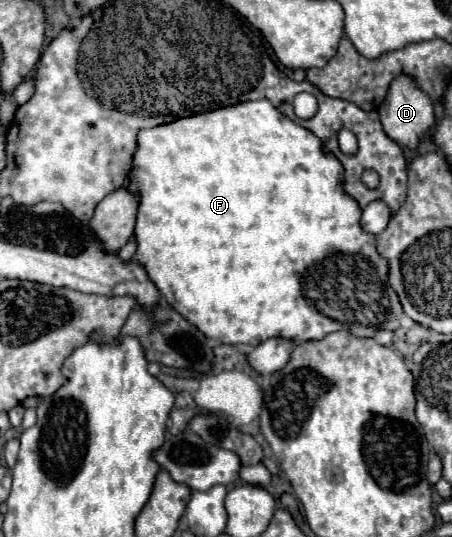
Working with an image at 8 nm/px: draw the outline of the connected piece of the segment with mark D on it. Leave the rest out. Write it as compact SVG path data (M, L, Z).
M407 74L395 76L395 80L389 84L389 92L387 92L383 104L379 106L379 116L381 116L381 124L383 124L383 130L387 132L387 136L393 138L397 144L409 146L409 148L415 148L419 138L423 134L427 134L435 122L433 100L423 90L419 90L415 80Z

